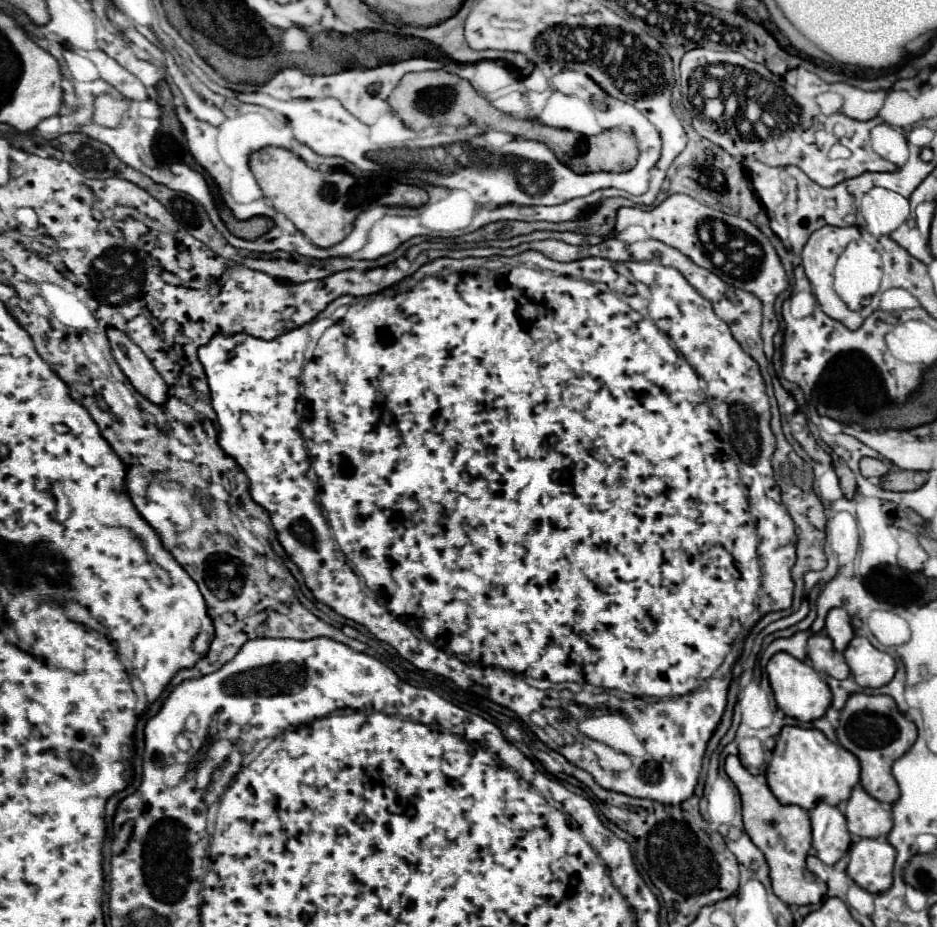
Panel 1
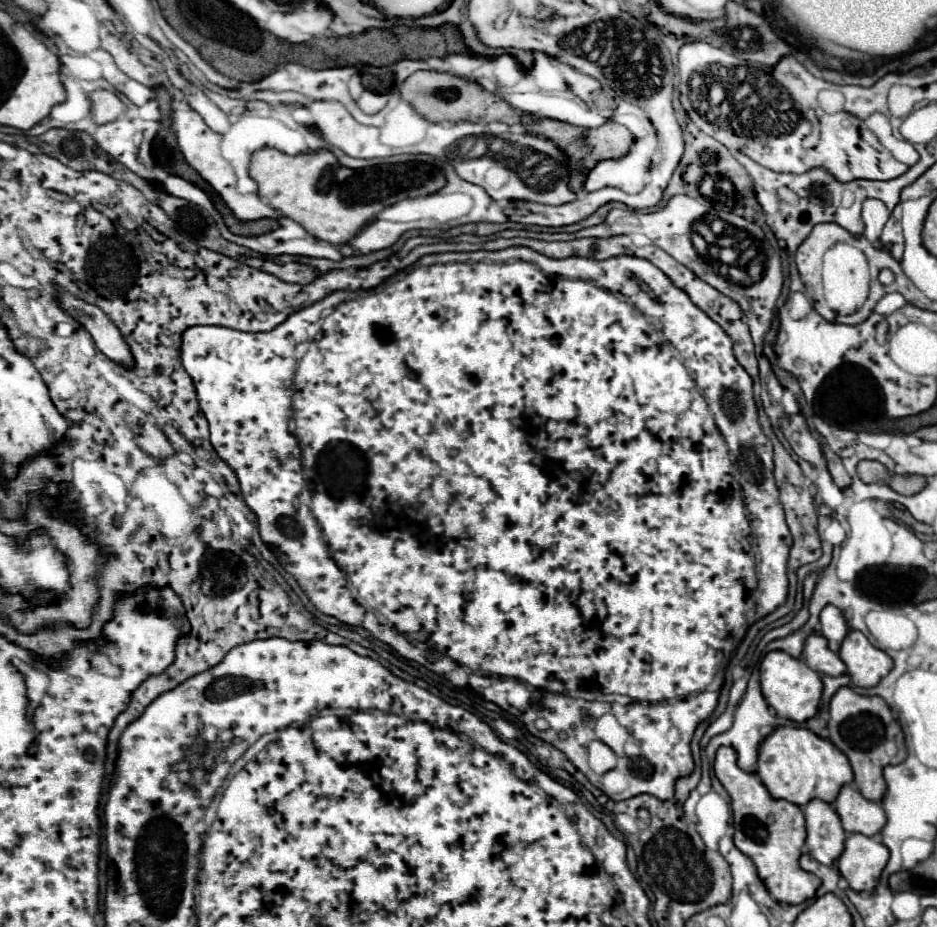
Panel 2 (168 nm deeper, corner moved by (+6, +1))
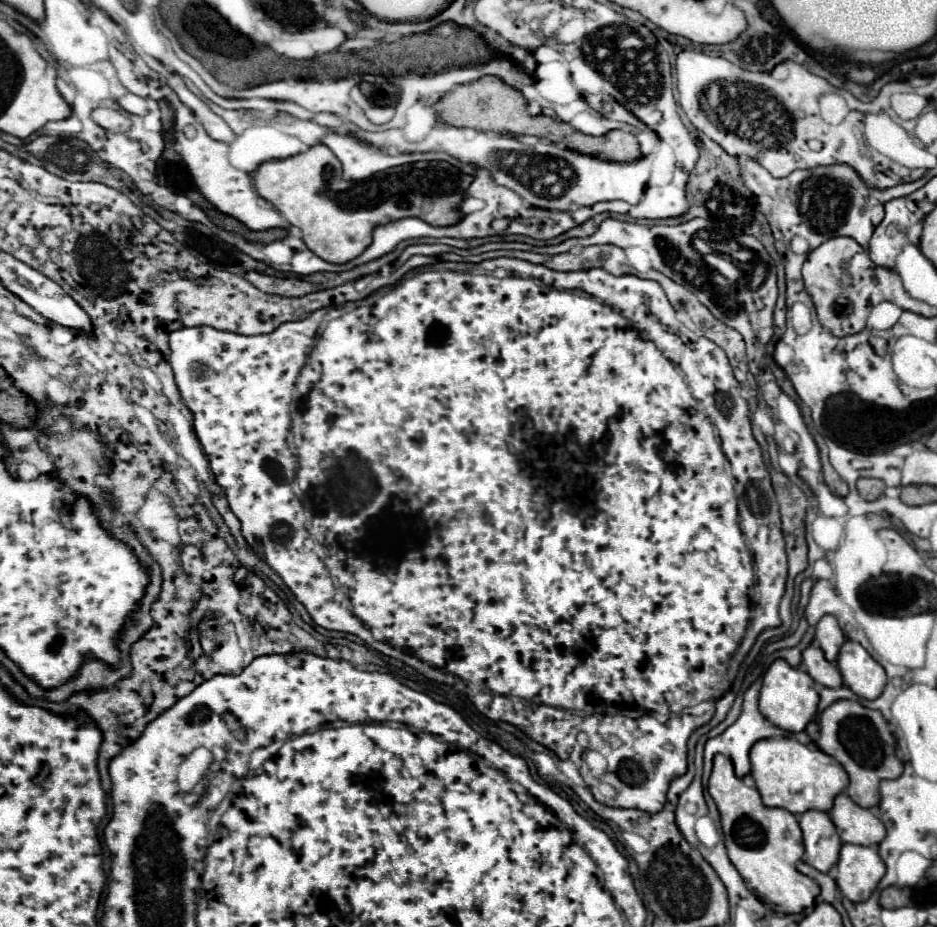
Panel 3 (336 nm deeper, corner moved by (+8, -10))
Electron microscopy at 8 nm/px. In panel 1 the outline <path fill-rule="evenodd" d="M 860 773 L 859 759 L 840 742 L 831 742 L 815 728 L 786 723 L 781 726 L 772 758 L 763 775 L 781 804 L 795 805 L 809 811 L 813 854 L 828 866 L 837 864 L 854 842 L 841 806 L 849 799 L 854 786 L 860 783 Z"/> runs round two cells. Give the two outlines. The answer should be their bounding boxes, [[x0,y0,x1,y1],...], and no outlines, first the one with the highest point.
[[763,723,860,811],[809,802,854,866]]

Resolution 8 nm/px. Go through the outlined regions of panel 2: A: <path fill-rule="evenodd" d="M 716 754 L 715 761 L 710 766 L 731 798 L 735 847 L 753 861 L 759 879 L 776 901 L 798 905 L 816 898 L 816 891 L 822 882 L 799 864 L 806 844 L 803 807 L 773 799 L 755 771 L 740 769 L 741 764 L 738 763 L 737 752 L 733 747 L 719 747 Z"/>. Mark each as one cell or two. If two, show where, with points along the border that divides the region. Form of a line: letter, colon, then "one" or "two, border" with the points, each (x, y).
A: one

